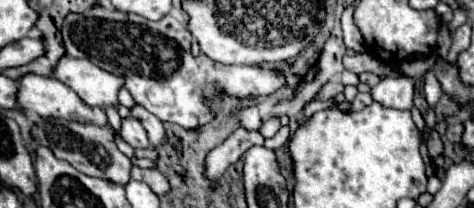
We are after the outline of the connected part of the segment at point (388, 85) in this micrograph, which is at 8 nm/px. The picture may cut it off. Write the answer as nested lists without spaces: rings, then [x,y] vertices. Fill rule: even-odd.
[[[397,76],[397,78],[383,78],[373,90],[371,96],[375,102],[397,108],[397,110],[411,110],[413,108],[413,84],[411,76]]]

